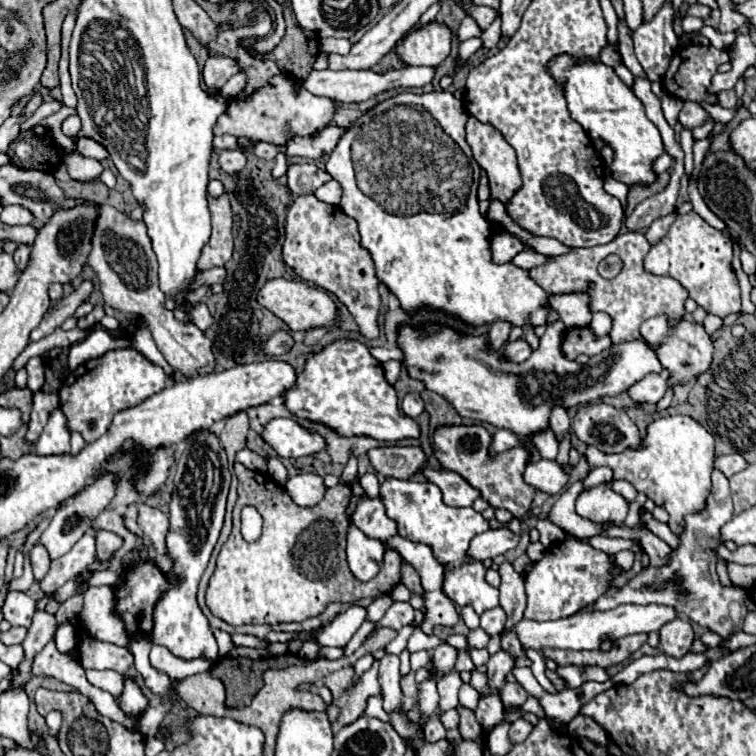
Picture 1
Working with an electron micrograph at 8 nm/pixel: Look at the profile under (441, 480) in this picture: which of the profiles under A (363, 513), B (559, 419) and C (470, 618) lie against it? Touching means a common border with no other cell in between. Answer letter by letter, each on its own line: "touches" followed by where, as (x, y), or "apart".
A: apart
B: apart
C: apart

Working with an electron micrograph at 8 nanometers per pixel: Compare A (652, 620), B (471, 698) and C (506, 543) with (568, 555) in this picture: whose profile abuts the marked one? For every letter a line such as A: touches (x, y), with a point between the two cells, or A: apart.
A: touches (552, 619)
B: apart
C: apart

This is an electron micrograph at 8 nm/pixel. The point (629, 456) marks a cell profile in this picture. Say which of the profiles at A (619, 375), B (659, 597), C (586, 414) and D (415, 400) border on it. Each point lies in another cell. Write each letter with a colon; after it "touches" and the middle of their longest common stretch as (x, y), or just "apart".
A: apart
B: touches (704, 503)
C: touches (615, 452)
D: apart

